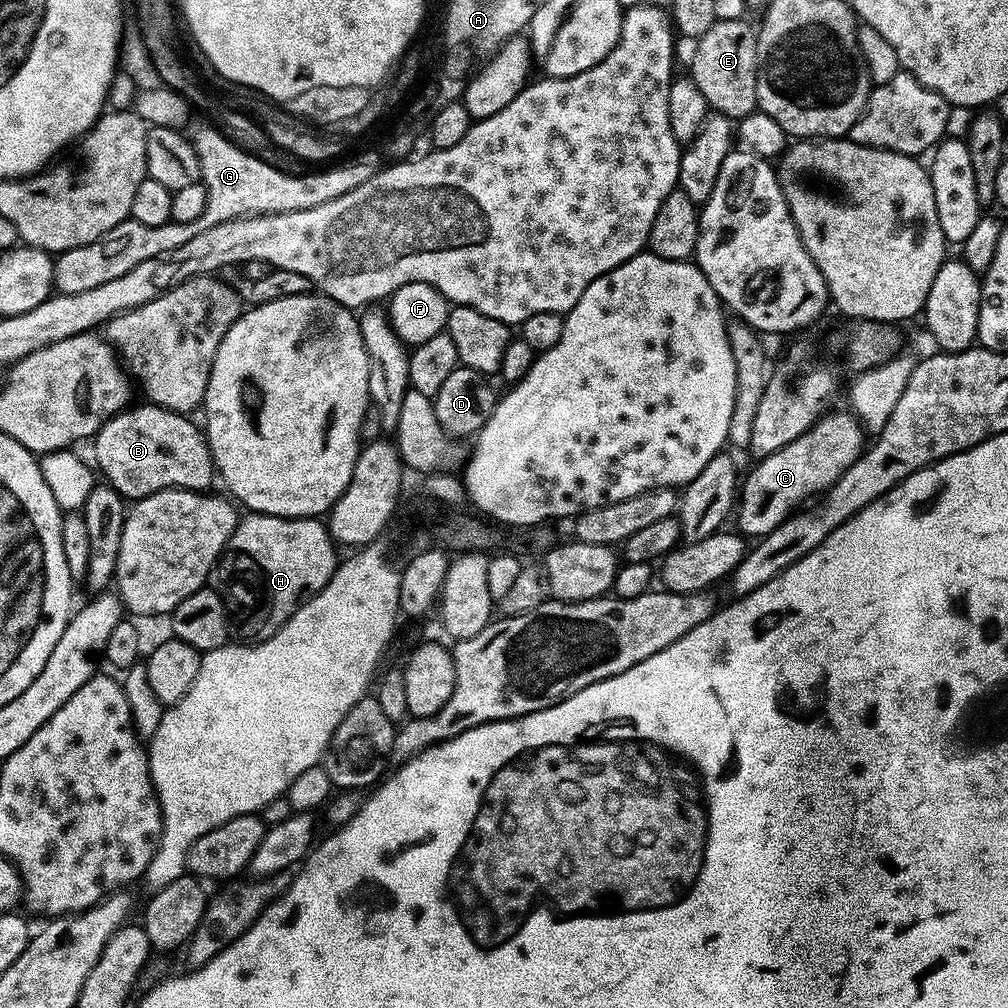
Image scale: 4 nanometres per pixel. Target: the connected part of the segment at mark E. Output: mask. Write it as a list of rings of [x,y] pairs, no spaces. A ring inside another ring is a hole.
[[[717,20],[705,36],[695,41],[690,79],[702,90],[709,109],[738,122],[757,111],[756,103],[756,33],[757,29],[743,20]]]

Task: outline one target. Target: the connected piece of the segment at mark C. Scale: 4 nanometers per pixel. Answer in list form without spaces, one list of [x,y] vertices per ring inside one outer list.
[[[847,411],[831,412],[821,416],[807,432],[803,432],[797,440],[791,440],[785,448],[763,457],[757,463],[760,465],[745,480],[743,477],[734,520],[740,523],[746,535],[759,538],[770,534],[770,530],[788,519],[793,509],[805,503],[803,500],[811,492],[819,493],[831,486],[846,469],[854,466],[854,462],[865,451],[866,432],[860,420]]]

